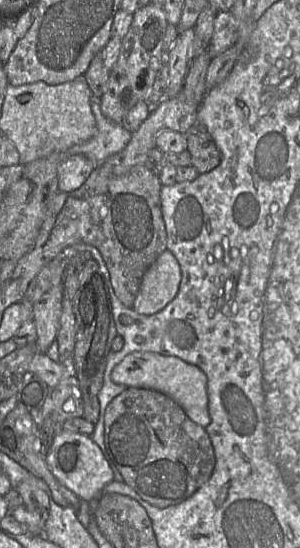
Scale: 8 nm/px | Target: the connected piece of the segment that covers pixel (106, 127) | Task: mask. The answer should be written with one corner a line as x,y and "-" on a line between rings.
92,95
91,108
97,133
88,141
72,146
67,155
83,155
92,161
95,168
102,165
111,155
122,151
131,140
132,133
103,114
100,98

